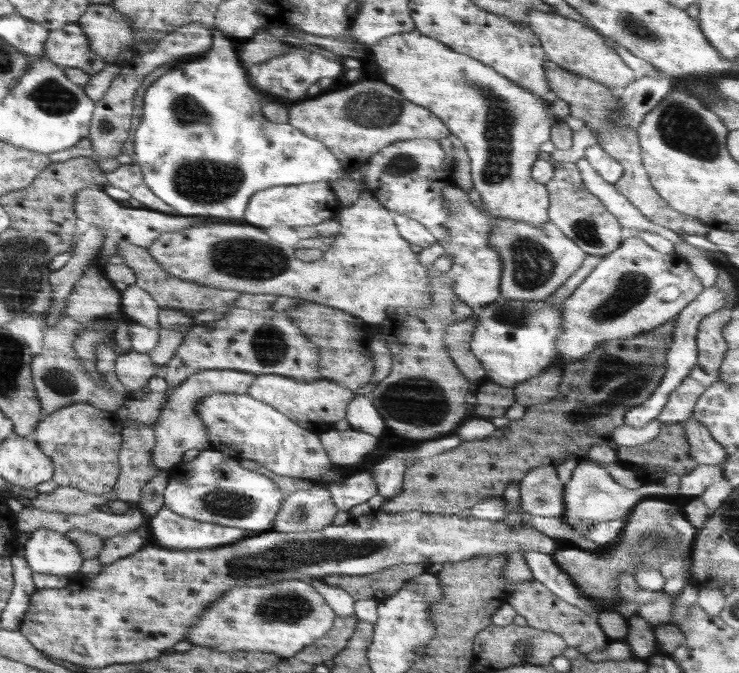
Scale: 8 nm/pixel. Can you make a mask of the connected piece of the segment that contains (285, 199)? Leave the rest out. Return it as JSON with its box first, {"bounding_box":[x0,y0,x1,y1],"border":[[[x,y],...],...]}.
{"bounding_box":[244,182,342,228],"border":[[[308,182],[298,185],[274,185],[260,190],[249,198],[244,213],[244,222],[259,228],[283,224],[288,228],[316,226],[324,220],[338,218],[342,204],[327,182]]]}

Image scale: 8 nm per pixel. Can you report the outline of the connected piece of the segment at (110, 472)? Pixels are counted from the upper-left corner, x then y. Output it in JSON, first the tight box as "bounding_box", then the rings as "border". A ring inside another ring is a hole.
{"bounding_box":[32,403,123,493],"border":[[[76,403],[71,406],[66,406],[60,410],[56,410],[56,412],[50,412],[44,415],[44,418],[37,424],[35,434],[32,435],[32,438],[35,439],[36,443],[38,443],[38,447],[44,451],[44,454],[48,455],[50,459],[52,459],[52,463],[54,463],[54,474],[51,478],[56,484],[59,486],[72,486],[76,487],[80,490],[86,492],[99,492],[105,493],[110,491],[114,484],[116,484],[117,478],[120,474],[120,465],[118,460],[118,452],[120,452],[120,448],[122,448],[122,432],[123,422],[121,418],[118,416],[117,413],[111,413],[110,411],[103,411],[98,409],[97,407],[83,404],[83,403]]]}

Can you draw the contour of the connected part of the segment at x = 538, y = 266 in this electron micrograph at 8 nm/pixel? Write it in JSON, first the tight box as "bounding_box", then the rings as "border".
{"bounding_box":[488,218,587,302],"border":[[[492,218],[492,230],[490,230],[490,238],[488,245],[492,245],[502,258],[503,272],[500,276],[500,297],[505,302],[521,302],[521,301],[546,301],[572,274],[575,274],[579,269],[587,254],[582,252],[570,240],[564,236],[558,226],[554,222],[548,220],[542,228],[532,228],[524,222],[512,222],[512,220],[504,220],[504,218]]]}

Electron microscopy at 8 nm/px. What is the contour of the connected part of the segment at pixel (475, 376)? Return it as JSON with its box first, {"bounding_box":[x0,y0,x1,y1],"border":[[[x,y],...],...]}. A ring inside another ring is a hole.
{"bounding_box":[444,313,486,386],"border":[[[477,313],[461,322],[454,322],[444,328],[444,342],[448,346],[448,356],[464,376],[476,386],[486,378],[486,370],[472,353],[470,341],[475,334],[479,318]]]}

